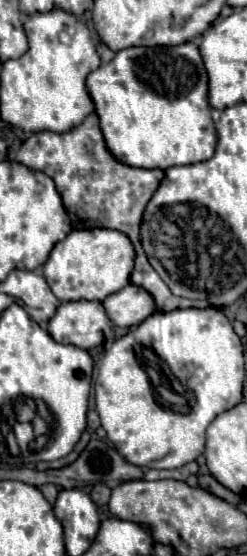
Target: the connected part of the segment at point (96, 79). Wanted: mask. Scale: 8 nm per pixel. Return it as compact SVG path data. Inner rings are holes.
M194 43L172 47L128 47L86 77L110 153L124 165L168 169L206 161L216 149L208 103L208 75Z

